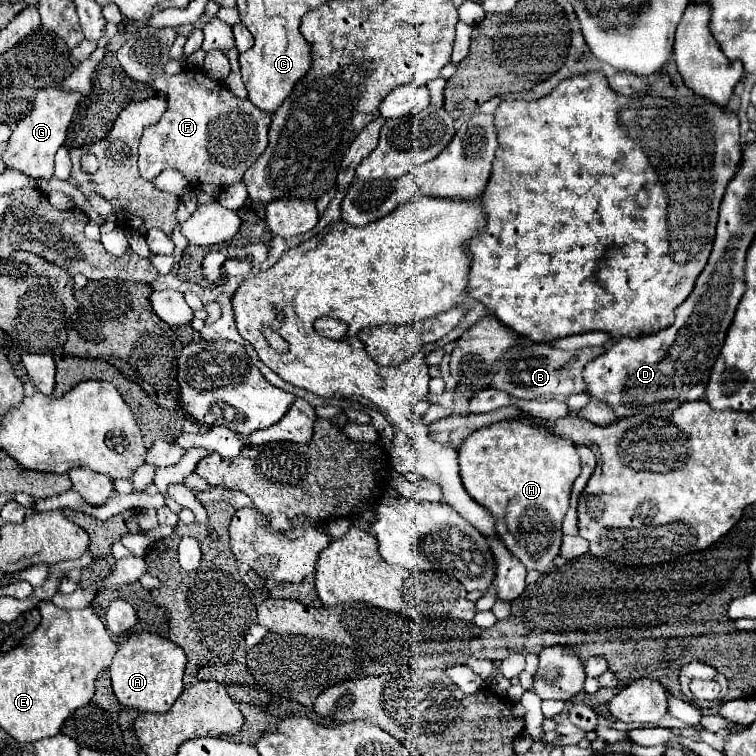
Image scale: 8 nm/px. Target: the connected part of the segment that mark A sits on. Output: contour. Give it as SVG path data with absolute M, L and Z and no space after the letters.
M143 632L121 642L109 666L109 676L113 692L123 706L135 708L139 712L167 712L183 692L183 670L185 652L179 646L157 634Z

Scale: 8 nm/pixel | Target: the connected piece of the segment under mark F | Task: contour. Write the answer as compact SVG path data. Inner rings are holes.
M199 68L183 70L177 76L163 74L153 82L155 92L163 94L167 100L167 110L161 116L161 120L153 126L147 126L143 130L141 142L139 142L139 172L143 178L153 180L159 172L165 168L179 170L187 182L197 188L197 186L207 186L213 184L219 190L225 190L233 184L239 184L245 170L261 156L263 148L267 146L267 130L271 124L269 114L259 112L247 98L241 100L231 94L223 82L207 80L207 76Z

